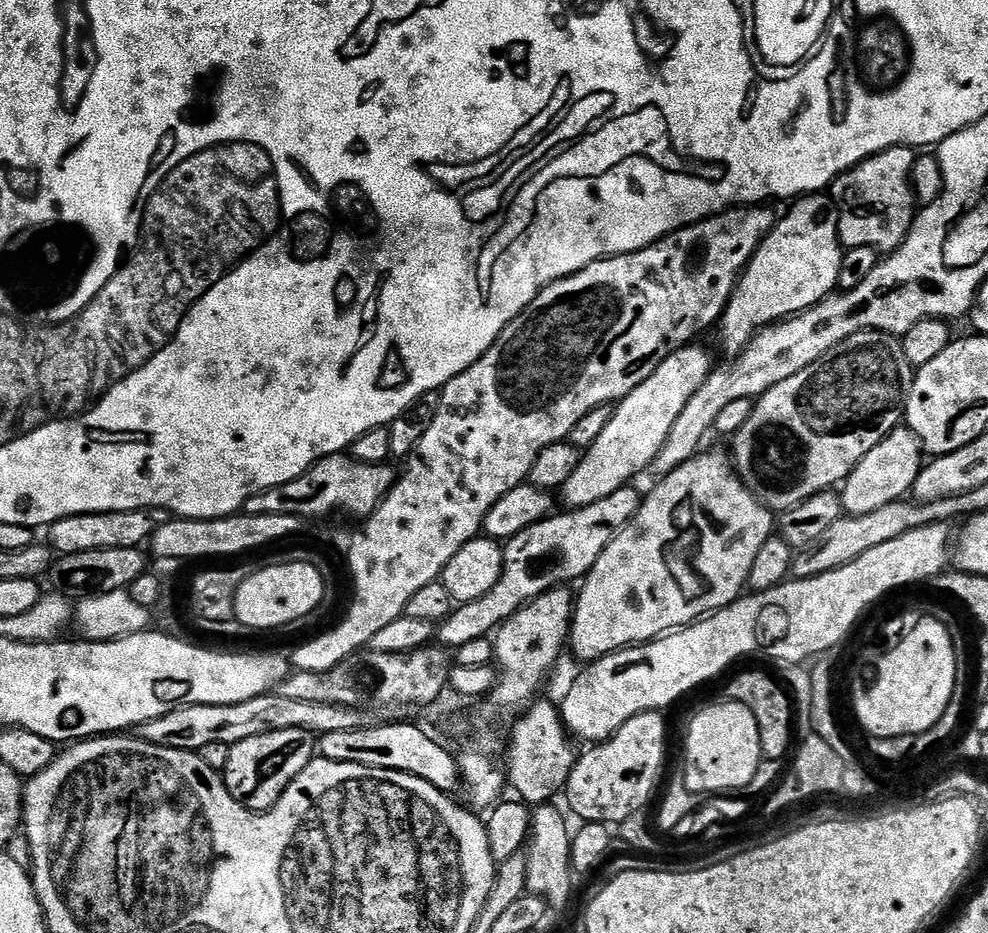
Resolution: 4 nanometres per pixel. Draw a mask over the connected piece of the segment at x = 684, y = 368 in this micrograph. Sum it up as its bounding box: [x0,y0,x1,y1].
[562,347,714,509]

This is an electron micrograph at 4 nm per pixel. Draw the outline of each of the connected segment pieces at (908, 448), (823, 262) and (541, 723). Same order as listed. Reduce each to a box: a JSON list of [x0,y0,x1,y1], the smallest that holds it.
[[840,426,922,516],[718,194,844,358],[506,702,578,806]]

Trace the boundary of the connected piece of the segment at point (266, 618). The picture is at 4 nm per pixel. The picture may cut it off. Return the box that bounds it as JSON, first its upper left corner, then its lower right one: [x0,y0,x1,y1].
[234,562,325,628]

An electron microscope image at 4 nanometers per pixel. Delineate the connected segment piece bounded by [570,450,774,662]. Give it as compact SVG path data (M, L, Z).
M701 451L692 459L678 466L670 475L663 477L659 481L660 485L653 490L649 496L645 495L640 502L640 509L636 511L636 516L632 519L627 528L623 528L617 536L608 543L606 550L594 562L594 566L589 570L588 575L584 577L578 588L576 596L576 611L572 613L572 631L570 633L570 652L573 652L578 659L583 662L601 660L604 656L609 656L611 652L619 652L621 648L630 648L638 644L647 644L649 640L655 640L669 632L686 628L690 624L703 620L704 617L717 612L719 608L727 608L735 600L740 599L748 583L748 575L751 572L751 566L758 557L758 552L763 548L763 544L774 532L774 516L769 512L754 493L741 482L740 477L736 475L735 467L730 459L729 453Z

